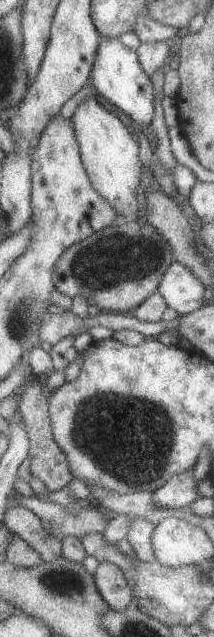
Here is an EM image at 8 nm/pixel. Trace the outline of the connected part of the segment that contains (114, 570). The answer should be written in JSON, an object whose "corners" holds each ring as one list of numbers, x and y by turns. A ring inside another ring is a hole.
{"corners":[[103,561,94,572,95,582,109,608,122,611,134,605,134,590,119,565]]}

